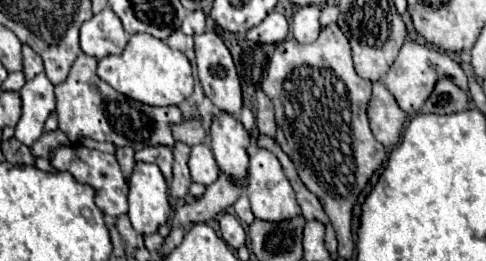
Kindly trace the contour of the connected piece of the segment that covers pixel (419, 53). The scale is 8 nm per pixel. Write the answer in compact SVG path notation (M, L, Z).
M408 40L408 42L402 46L402 50L400 50L398 58L394 60L392 68L388 70L388 74L384 76L384 86L386 86L386 88L390 90L390 94L396 98L398 106L400 106L406 114L414 116L414 114L420 112L420 106L426 102L426 98L428 98L430 92L434 90L436 80L438 80L438 78L444 78L444 76L452 78L452 82L454 82L456 86L460 86L462 90L468 90L468 78L466 78L464 70L458 66L458 62L456 62L454 58L450 58L450 54Z

